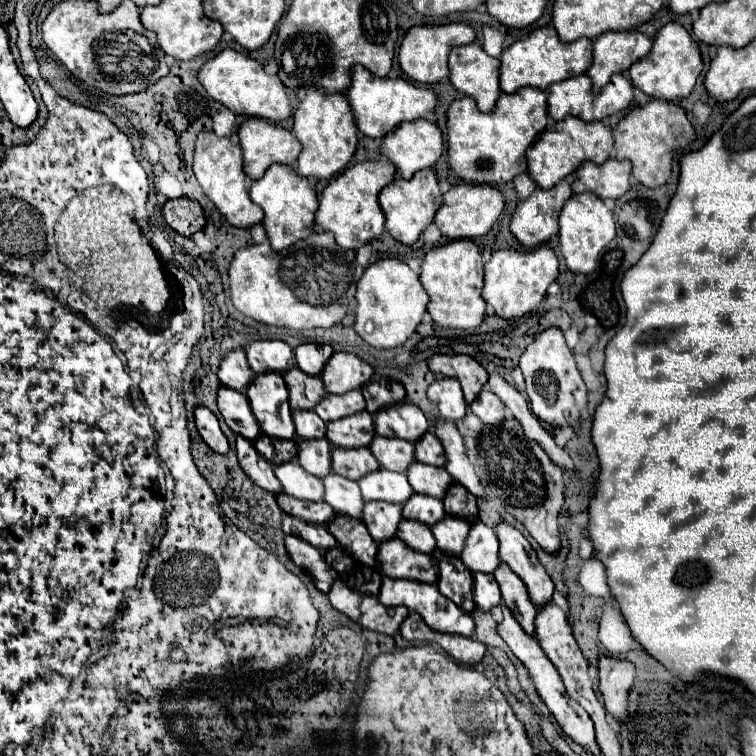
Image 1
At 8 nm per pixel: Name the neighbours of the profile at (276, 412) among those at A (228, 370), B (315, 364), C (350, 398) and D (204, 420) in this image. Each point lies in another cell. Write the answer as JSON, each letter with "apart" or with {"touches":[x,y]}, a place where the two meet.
{"A":{"touches":[249,383]},"B":"apart","C":"apart","D":"apart"}

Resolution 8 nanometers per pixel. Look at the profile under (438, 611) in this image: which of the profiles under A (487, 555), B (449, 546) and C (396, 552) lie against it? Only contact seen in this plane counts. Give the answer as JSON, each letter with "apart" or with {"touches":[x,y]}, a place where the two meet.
{"A":"apart","B":"apart","C":{"touches":[409,579]}}

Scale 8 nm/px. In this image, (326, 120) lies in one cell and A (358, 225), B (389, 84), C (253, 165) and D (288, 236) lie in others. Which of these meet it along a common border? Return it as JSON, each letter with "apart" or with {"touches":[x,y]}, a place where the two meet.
{"A":{"touches":[339,172]},"B":{"touches":[352,112]},"C":{"touches":[301,145]},"D":{"touches":[300,173]}}

